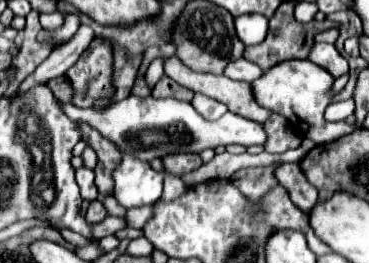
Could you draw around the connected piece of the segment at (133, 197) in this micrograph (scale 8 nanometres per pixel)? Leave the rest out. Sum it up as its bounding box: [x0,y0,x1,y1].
[113,152,163,210]

